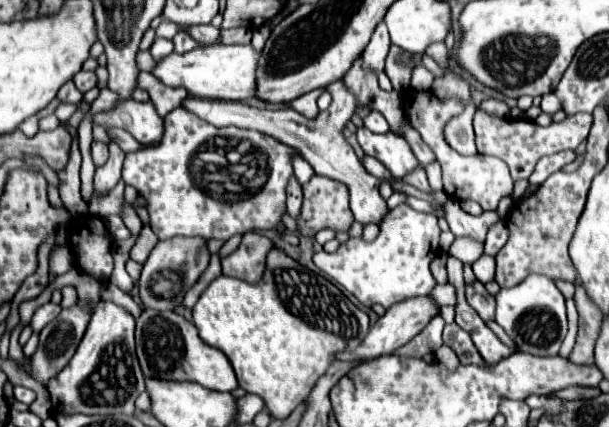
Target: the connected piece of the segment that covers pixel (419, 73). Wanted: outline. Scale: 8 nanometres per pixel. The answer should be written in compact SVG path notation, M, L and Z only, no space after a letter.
M420 64L420 66L414 68L412 80L410 80L410 86L412 86L414 90L430 90L432 82L434 82L434 76L426 70L426 66Z

